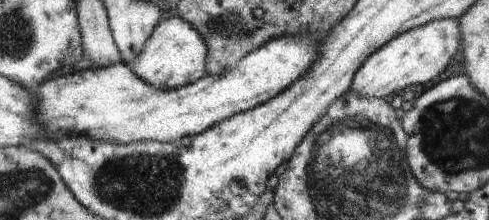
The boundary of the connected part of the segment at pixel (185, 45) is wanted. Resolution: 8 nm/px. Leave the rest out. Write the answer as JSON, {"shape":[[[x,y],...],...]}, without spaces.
{"shape":[[[180,16],[163,19],[153,31],[142,53],[129,67],[141,80],[161,90],[190,85],[208,74],[209,50],[206,40],[197,27]]]}

